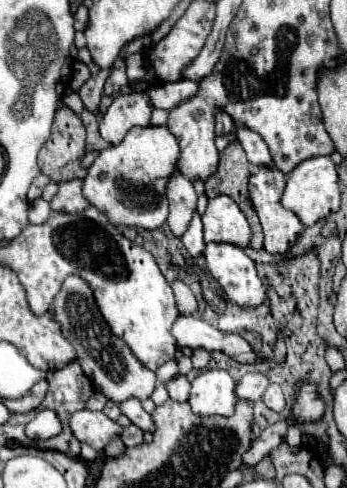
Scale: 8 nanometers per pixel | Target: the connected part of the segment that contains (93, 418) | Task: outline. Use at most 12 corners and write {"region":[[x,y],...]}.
{"region":[[101,411],[73,413],[71,429],[81,443],[103,451],[121,435]]}

